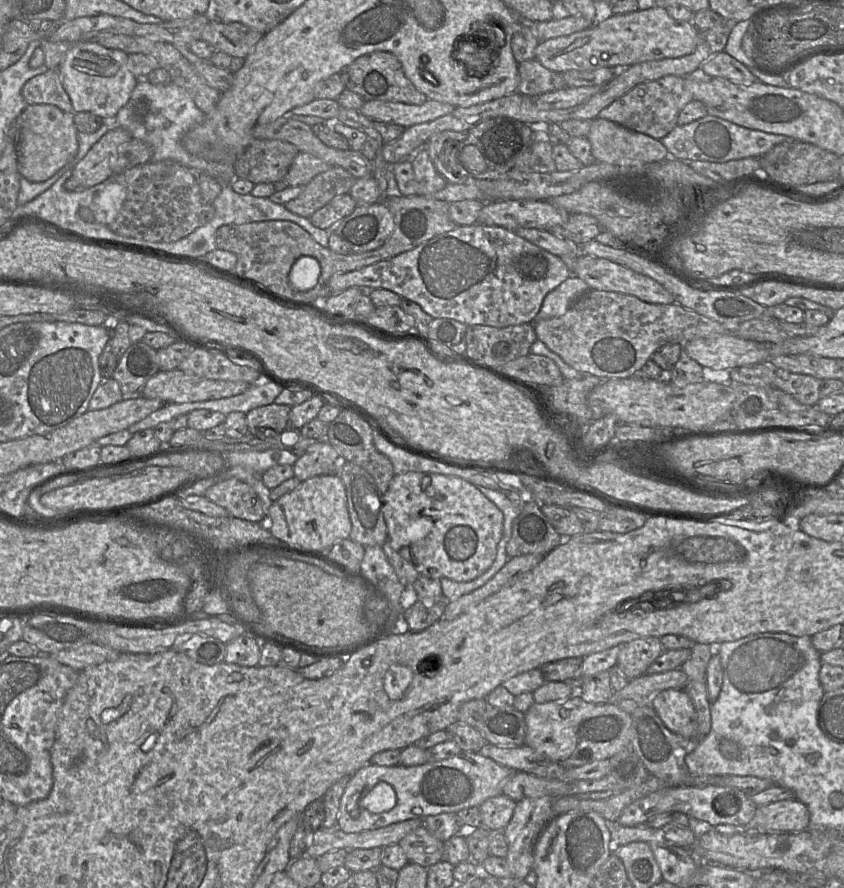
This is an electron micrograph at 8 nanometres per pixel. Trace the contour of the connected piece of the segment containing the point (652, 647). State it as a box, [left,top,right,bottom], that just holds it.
[616,637,665,680]

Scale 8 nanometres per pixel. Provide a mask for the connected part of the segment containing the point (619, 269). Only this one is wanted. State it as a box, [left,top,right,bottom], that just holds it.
[572,255,674,304]

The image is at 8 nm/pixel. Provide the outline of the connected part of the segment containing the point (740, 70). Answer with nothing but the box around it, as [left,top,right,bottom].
[700,51,758,86]

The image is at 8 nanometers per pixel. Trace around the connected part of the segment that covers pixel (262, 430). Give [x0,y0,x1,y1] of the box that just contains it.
[246,403,291,437]

